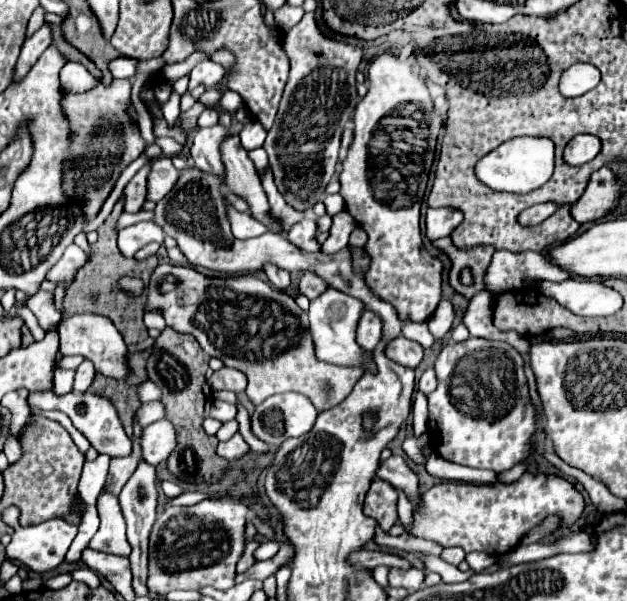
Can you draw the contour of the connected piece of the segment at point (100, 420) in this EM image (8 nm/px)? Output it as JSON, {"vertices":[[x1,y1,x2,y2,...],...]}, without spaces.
{"vertices":[[31,391,27,397,27,403,29,403,29,407,37,407,41,411,57,409,57,411,63,411,65,415,69,415,73,425,89,439,89,443,99,453,107,453,109,457,129,457,133,451,133,441,125,435,115,407,99,395,75,395,75,393,55,395,53,391]]}

